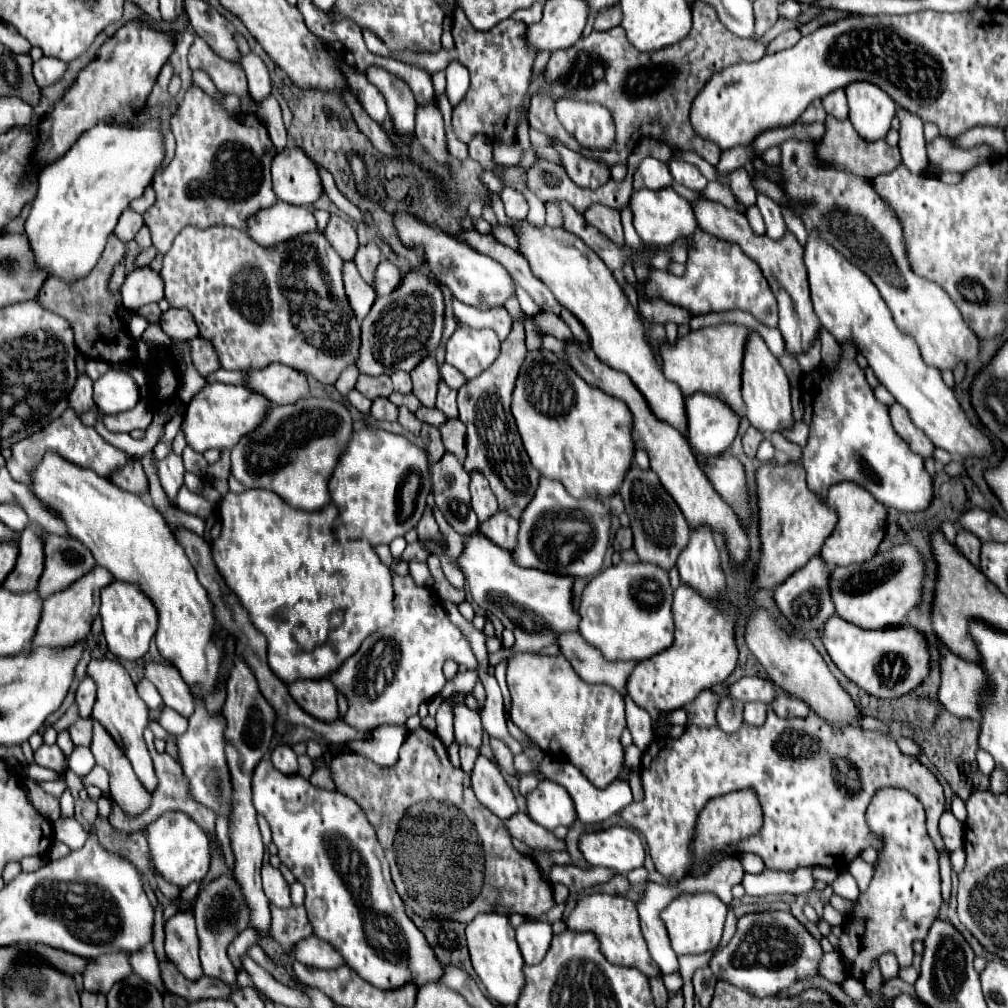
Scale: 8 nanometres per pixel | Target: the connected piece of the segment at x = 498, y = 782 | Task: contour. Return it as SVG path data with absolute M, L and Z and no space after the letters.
M478 757L474 771L472 771L472 789L482 805L486 805L496 817L502 821L516 815L520 809L516 805L516 799L506 785L498 765L486 757Z

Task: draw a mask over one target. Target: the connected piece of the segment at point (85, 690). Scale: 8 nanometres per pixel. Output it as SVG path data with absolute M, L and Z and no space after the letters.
M86 677L76 691L76 703L80 707L80 717L90 717L94 701L96 701L96 683L94 679Z

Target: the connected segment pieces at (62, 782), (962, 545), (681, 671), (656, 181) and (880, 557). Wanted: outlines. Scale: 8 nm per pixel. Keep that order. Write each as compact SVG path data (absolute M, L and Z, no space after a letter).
M60 771L56 781L46 781L46 783L40 783L40 787L42 787L46 793L50 793L50 795L60 797L60 795L64 793L64 789L66 789L66 779L64 779L64 775L66 775L66 771Z
M958 531L958 537L956 537L956 545L958 549L962 551L962 555L976 567L978 567L978 555L980 555L980 547L982 547L982 541L978 537L974 537L972 533L968 531Z
M680 585L674 591L672 603L674 615L674 643L634 667L626 681L628 697L652 715L652 721L662 713L672 713L686 707L704 689L710 689L730 677L738 661L738 649L734 643L734 619L736 609L724 601L724 605L708 603L688 585Z
M646 157L634 175L634 189L642 189L642 187L662 189L662 187L670 187L670 183L672 183L672 175L668 171L668 165L654 157Z
M896 545L892 551L876 553L860 565L836 567L830 579L830 593L836 613L864 629L896 627L906 621L908 611L922 603L922 581L926 563L914 545Z

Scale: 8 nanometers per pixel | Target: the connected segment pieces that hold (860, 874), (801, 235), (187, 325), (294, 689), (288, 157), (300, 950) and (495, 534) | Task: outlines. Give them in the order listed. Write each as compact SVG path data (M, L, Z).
M856 857L856 859L848 865L848 871L850 871L852 877L856 879L860 891L866 891L866 889L868 889L868 883L870 883L870 879L872 879L872 875L874 875L874 865L862 861L862 857Z
M785 206L782 207L782 215L787 228L795 235L800 245L805 248L808 233L804 227L804 224L800 221L800 217L798 217L794 211Z
M170 307L166 313L162 313L160 327L170 339L190 341L190 339L198 337L198 327L194 323L194 317L186 309Z
M330 679L324 681L296 681L288 685L292 699L314 719L322 723L334 723L340 719L336 703L336 687Z
M284 149L272 161L272 189L290 205L312 205L322 195L316 163L300 149Z
M314 935L294 945L292 959L310 967L318 967L318 969L334 969L344 965L342 955L338 955L338 951L334 951L330 943L324 943Z
M498 511L492 519L482 523L482 533L500 547L506 547L506 551L514 551L518 529L518 521L510 519L504 511Z

